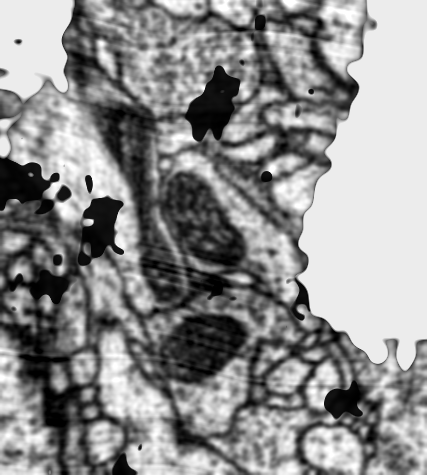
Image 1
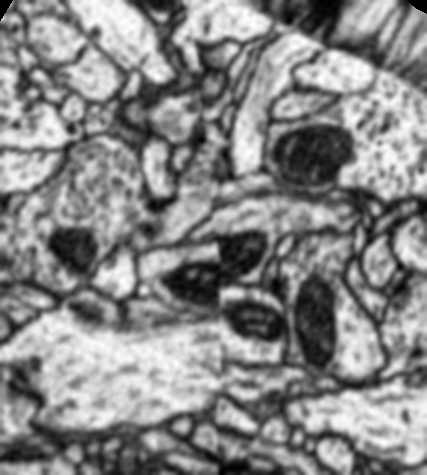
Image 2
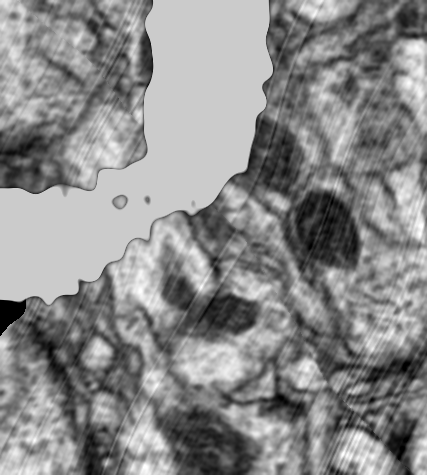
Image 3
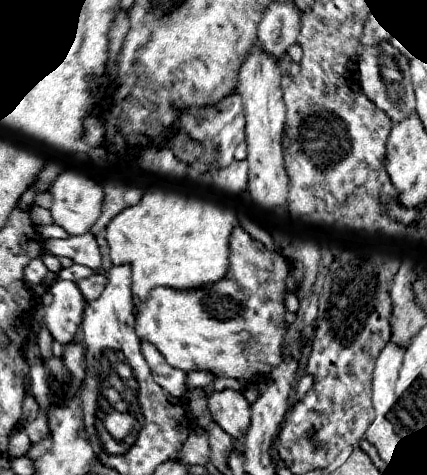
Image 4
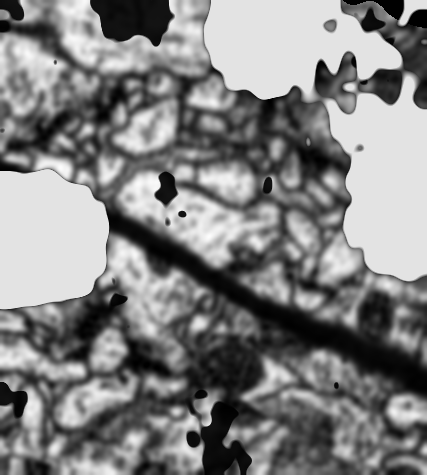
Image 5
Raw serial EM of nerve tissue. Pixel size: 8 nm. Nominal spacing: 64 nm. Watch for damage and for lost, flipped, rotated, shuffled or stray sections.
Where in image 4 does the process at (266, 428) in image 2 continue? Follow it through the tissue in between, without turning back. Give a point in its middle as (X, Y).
(82, 250)

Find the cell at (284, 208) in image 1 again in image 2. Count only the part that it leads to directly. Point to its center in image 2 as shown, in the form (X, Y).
(273, 77)

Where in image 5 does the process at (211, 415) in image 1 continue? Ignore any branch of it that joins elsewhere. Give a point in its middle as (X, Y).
(143, 285)

